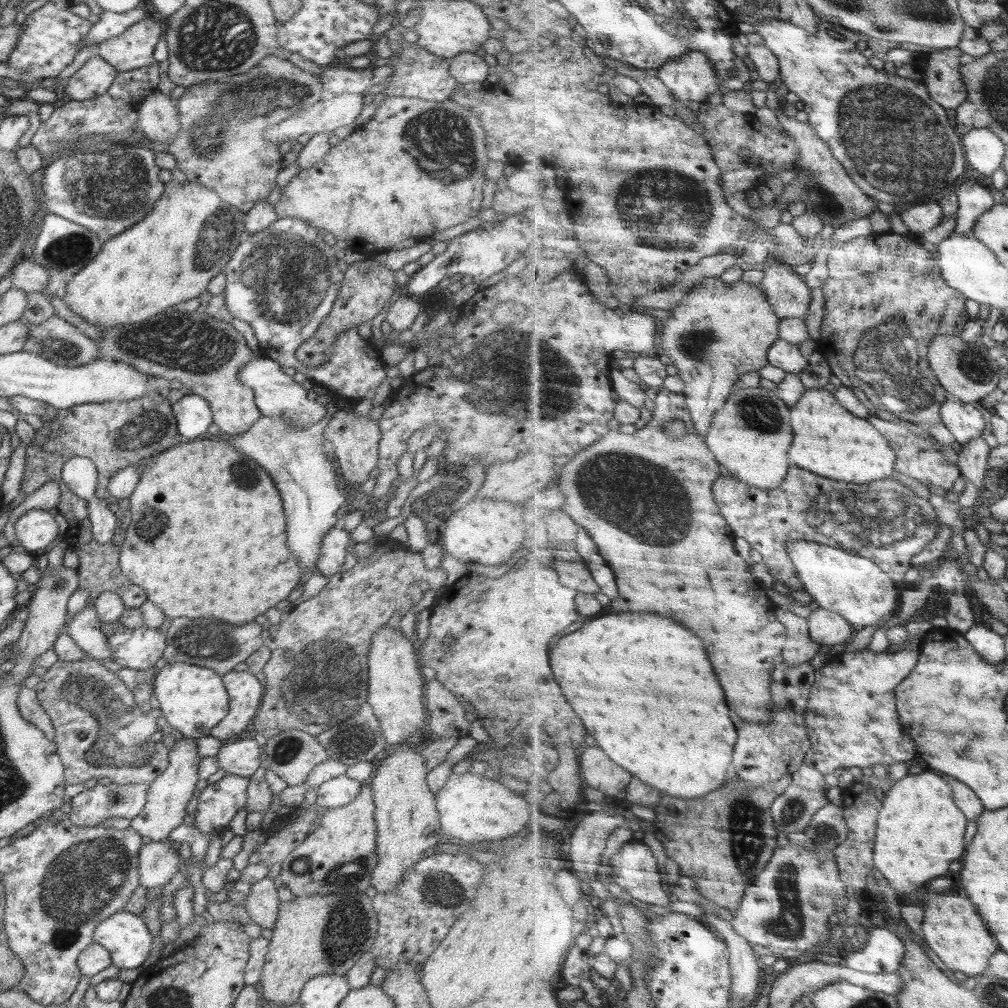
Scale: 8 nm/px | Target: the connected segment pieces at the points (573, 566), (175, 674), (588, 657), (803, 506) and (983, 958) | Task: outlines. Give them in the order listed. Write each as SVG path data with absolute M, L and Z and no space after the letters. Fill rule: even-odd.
M558 560L551 562L559 572L560 578L564 584L570 588L575 588L583 593L597 594L603 592L602 586L596 582L595 576L590 572L586 564L582 562L568 562L568 560Z
M180 662L167 663L158 670L154 693L163 712L163 722L179 730L184 737L194 740L208 736L229 711L229 700L222 677L208 668Z
M612 612L609 615L593 619L582 630L562 638L560 644L552 650L552 666L556 668L560 686L564 688L564 692L568 692L568 700L572 700L572 706L576 708L576 712L580 712L580 716L584 716L584 722L588 724L590 734L598 738L600 746L608 752L608 756L612 756L612 760L616 760L616 764L628 768L628 772L634 773L644 782L662 788L665 794L689 799L706 796L706 794L718 790L722 784L726 784L730 766L734 762L734 748L739 740L739 728L732 720L732 710L726 702L726 692L724 692L722 684L718 682L716 670L712 666L712 660L708 656L704 640L698 634L694 634L686 626L678 624L676 620L660 616L660 614L648 614L648 612L644 612L644 614L642 612L640 614L614 614Z
M793 465L787 479L776 488L763 489L734 475L721 475L715 484L717 503L735 535L749 541L749 544L763 555L775 578L783 580L792 590L807 591L790 556L787 542L798 539L814 541L840 547L851 553L859 553L860 556L877 561L893 579L902 584L905 583L906 572L913 566L912 558L926 550L928 544L932 544L938 538L938 530L942 526L930 500L916 495L913 489L894 477L874 483L856 484L820 476Z
M949 892L948 894L938 893L932 894L929 901L926 904L926 920L923 926L925 930L925 941L927 942L928 949L933 954L937 960L942 963L949 971L960 970L965 973L967 976L978 976L983 975L987 970L991 968L991 958L1001 950L1001 946L998 944L997 938L994 936L994 933L991 931L989 926L987 925L987 920L980 914L978 908L976 908L974 902L972 902L970 896L964 898L962 894Z

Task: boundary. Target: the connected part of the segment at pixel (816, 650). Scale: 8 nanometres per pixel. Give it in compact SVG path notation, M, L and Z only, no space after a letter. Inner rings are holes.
M782 607L779 620L787 625L788 637L790 637L782 656L788 666L802 666L826 650L823 644L816 643L811 638L809 617L798 616L789 608Z

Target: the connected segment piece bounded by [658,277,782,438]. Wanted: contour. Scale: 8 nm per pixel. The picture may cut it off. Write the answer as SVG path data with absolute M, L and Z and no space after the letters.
M708 277L699 282L696 290L679 306L670 311L667 321L663 321L660 328L658 352L672 358L679 369L679 376L685 381L683 393L687 396L687 407L693 414L693 421L700 436L708 436L715 414L726 404L728 396L732 394L735 384L747 373L762 370L771 364L769 352L781 339L781 316L776 314L775 308L767 294L760 286L738 281L736 284L726 284L721 277Z

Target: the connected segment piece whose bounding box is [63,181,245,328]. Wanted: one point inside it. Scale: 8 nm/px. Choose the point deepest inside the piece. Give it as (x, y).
(169, 257)

